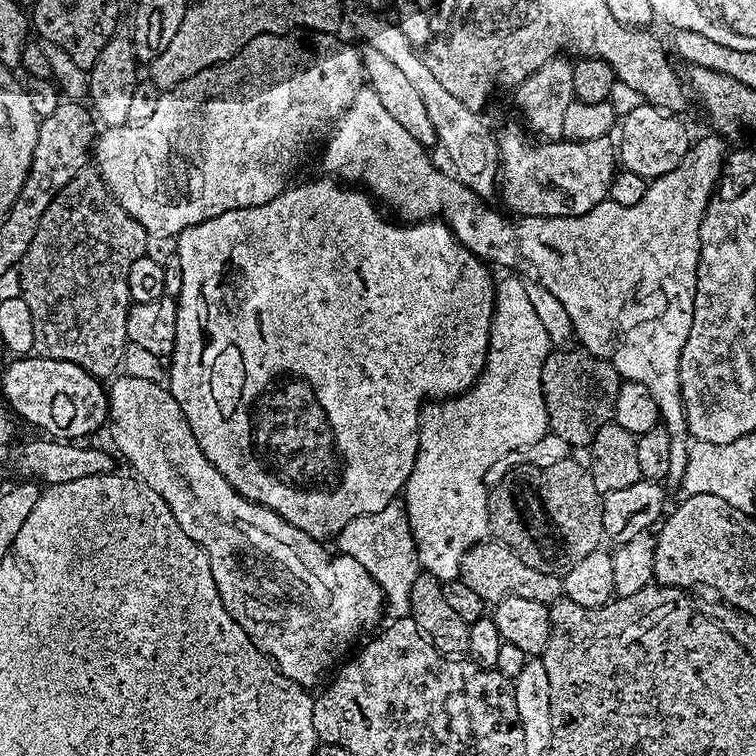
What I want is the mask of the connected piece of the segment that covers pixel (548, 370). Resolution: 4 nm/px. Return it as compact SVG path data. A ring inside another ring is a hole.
M572 347L549 351L546 362L542 365L540 389L548 415L549 433L562 438L562 442L573 449L587 449L594 434L598 434L602 426L613 423L622 378L608 361L597 360L589 352Z

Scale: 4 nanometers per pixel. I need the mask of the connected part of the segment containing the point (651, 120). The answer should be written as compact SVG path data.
M633 103L629 111L617 119L610 133L610 143L619 167L649 182L657 180L662 174L670 174L690 147L688 132L680 119L679 115L665 112L652 104Z

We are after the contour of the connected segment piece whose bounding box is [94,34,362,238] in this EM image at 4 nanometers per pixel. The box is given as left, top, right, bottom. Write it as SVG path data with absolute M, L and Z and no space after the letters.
M269 34L266 36L256 36L249 42L244 45L243 48L240 49L236 55L230 57L228 60L222 61L220 64L215 64L214 66L210 66L206 70L202 70L198 74L194 74L190 78L186 78L182 83L174 85L172 88L161 91L159 93L160 97L156 100L156 105L152 108L152 113L145 115L141 122L141 124L132 123L124 123L118 128L107 128L103 129L100 137L97 138L96 142L94 140L94 160L96 156L96 168L95 171L98 173L99 179L102 181L107 193L112 197L113 200L116 201L117 204L120 205L120 209L124 211L127 216L132 216L139 222L140 227L144 229L145 233L149 237L152 238L175 238L180 235L180 231L183 228L189 228L190 226L194 226L195 224L201 224L203 220L209 220L210 218L218 218L218 214L226 214L227 212L231 212L232 210L238 210L239 208L253 208L254 206L262 206L266 202L270 202L276 196L280 195L281 192L284 191L285 188L289 187L290 181L288 180L292 176L292 171L295 170L296 167L300 164L300 159L303 158L304 155L308 152L308 143L311 140L319 141L321 137L325 135L331 129L332 125L335 124L336 120L339 116L343 114L345 109L352 104L352 99L356 97L356 89L362 80L362 58L356 54L356 48L352 44L343 44L342 41L339 40L339 35L336 34L320 34L315 38L309 39L312 40L307 44L304 40L295 40L295 35L292 34Z

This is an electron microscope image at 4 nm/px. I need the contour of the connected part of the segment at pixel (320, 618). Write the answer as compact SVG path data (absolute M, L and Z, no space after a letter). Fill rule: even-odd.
M139 374L123 375L117 375L111 381L113 384L111 385L109 383L106 388L108 394L106 433L108 432L109 438L112 439L113 445L111 444L111 447L115 449L118 456L118 451L120 451L121 457L119 456L119 459L121 461L124 459L136 471L133 472L135 479L139 480L141 484L150 486L150 490L154 490L154 494L158 494L162 498L162 502L166 502L166 506L170 506L170 514L174 514L174 522L178 522L178 526L182 526L182 534L186 534L186 538L193 540L208 555L208 565L214 574L214 586L218 586L218 594L222 598L224 608L232 615L234 622L238 622L238 626L242 626L242 630L246 630L250 642L254 642L254 646L258 646L261 654L268 657L275 664L278 671L286 678L290 678L295 684L302 685L303 688L309 690L315 689L315 684L324 675L327 677L353 651L353 649L351 650L352 643L363 632L369 631L368 633L371 633L381 623L381 621L379 622L380 615L383 617L386 612L384 591L378 586L378 582L374 577L362 566L358 566L347 554L336 554L336 557L332 560L331 554L324 549L327 547L321 541L306 535L302 530L298 530L294 526L290 526L290 522L286 522L278 514L274 514L274 510L270 510L261 504L253 504L245 496L237 494L234 486L230 486L230 482L226 482L226 478L222 478L222 474L217 468L205 458L204 451L198 446L198 442L194 438L194 434L190 430L190 426L186 422L182 410L178 406L178 402L173 398L171 391L163 383L147 380L139 376Z

